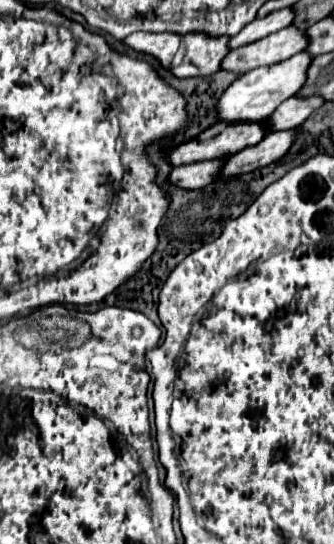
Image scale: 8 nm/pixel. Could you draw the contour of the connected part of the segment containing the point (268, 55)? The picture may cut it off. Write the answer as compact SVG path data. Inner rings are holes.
M289 25L277 33L271 33L261 41L243 45L241 49L233 49L223 59L221 67L235 73L247 73L255 67L285 61L299 51L305 51L305 31L293 29L293 25Z

